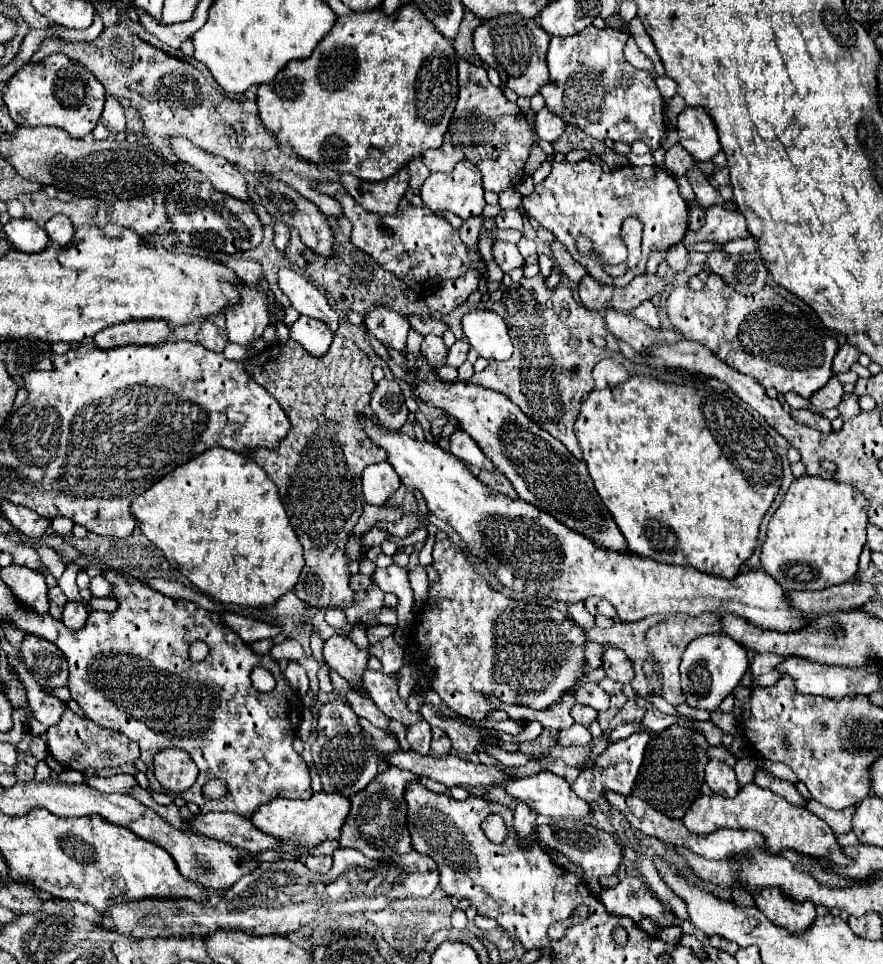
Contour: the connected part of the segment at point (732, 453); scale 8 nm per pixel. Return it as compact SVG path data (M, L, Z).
M634 375L616 387L606 387L600 391L594 389L588 395L588 399L582 401L574 429L576 429L576 437L578 437L582 453L584 453L586 467L594 481L594 487L596 487L598 495L602 497L604 505L608 507L608 511L612 513L616 525L624 533L624 537L628 541L628 549L632 553L636 553L640 557L654 559L658 563L688 565L702 573L710 573L710 575L718 575L718 577L726 577L726 579L732 579L738 573L740 565L752 555L752 551L756 547L760 521L762 521L764 513L768 511L768 507L772 505L774 495L778 493L780 481L782 481L782 463L780 463L780 457L776 451L776 443L762 429L758 419L754 419L742 405L736 405L732 399L728 399L722 393L692 389L692 387L684 387L684 385L676 385L676 383L664 383L652 375Z

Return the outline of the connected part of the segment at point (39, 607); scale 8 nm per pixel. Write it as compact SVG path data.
M8 565L2 567L2 581L12 589L12 593L32 607L38 613L48 613L50 601L48 601L48 585L44 581L44 575L28 569L24 565Z

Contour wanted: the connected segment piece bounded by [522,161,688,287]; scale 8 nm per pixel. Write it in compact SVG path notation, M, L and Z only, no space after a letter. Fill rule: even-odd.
M554 161L550 175L540 185L534 187L534 193L522 199L522 207L542 227L552 231L554 237L566 245L572 257L576 257L576 261L580 261L594 279L612 287L626 287L636 275L642 275L646 271L646 261L650 253L668 251L672 245L682 241L688 229L688 203L680 195L676 177L656 165L650 167L624 165L604 171L598 163L592 161L578 161L578 163ZM630 215L638 217L643 224L640 263L634 269L630 269L624 277L598 275L606 273L602 263L618 265L626 261L628 251L620 235L620 227L622 221ZM580 235L592 241L592 249L596 253L594 257L584 257L578 253L576 239Z

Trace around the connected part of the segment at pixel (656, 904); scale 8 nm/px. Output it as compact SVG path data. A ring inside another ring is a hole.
M624 877L620 879L618 885L614 887L602 887L600 889L600 901L612 915L628 915L638 923L642 917L656 919L662 925L672 925L674 915L668 905L660 903L654 895L652 889L640 879L640 877Z

